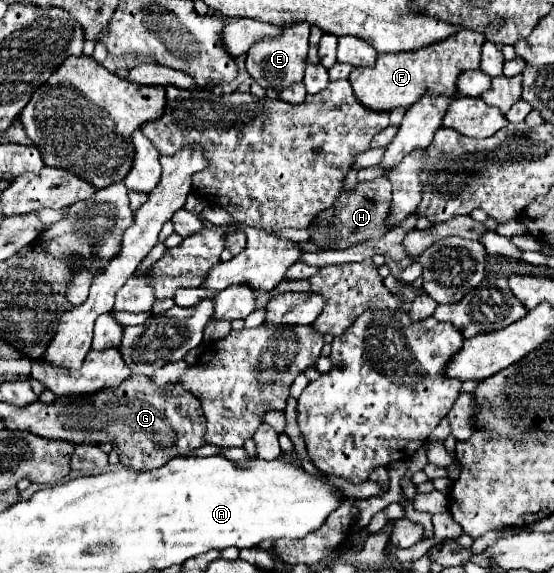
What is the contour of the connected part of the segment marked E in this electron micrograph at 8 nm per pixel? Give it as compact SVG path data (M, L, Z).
M298 21L296 25L282 25L278 29L280 29L278 37L262 37L246 53L246 69L254 77L254 81L258 81L264 89L272 87L276 91L288 87L294 81L302 81L304 61L308 55L310 25L306 21Z

